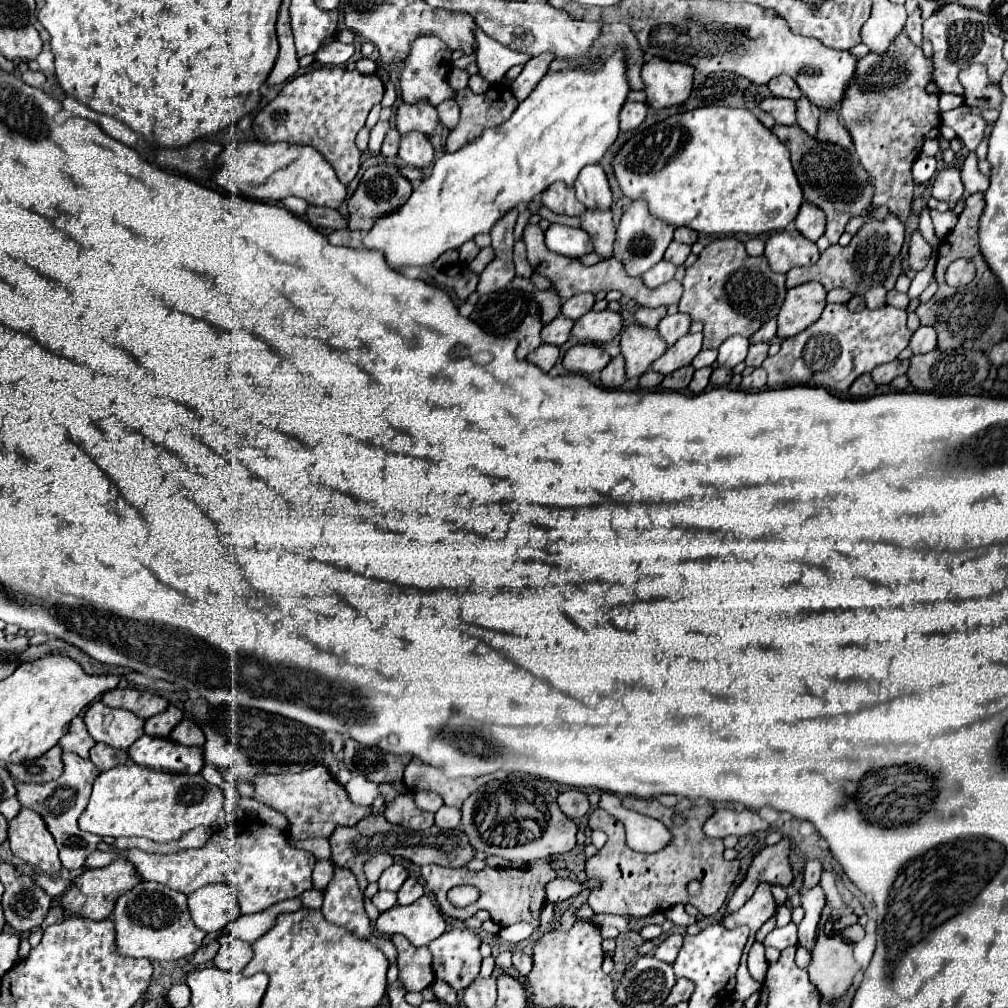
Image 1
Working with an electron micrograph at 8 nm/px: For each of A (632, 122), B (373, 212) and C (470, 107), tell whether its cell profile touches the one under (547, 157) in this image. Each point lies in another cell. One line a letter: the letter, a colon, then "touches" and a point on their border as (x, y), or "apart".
A: touches (618, 116)
B: touches (389, 214)
C: touches (483, 131)

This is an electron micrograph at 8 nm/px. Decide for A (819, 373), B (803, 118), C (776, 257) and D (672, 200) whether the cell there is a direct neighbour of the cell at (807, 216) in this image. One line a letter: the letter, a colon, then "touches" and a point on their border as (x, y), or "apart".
A: apart
B: apart
C: touches (803, 235)
D: touches (797, 212)

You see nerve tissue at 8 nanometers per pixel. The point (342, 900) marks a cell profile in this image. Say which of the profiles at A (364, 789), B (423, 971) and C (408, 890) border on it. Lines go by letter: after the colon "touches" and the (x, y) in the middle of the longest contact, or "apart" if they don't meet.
A: apart
B: touches (395, 948)
C: apart

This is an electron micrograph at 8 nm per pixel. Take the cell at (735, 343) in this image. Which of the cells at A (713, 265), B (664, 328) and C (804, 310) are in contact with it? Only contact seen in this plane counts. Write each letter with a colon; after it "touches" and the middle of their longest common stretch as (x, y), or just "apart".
A: touches (733, 335)
B: apart
C: apart

